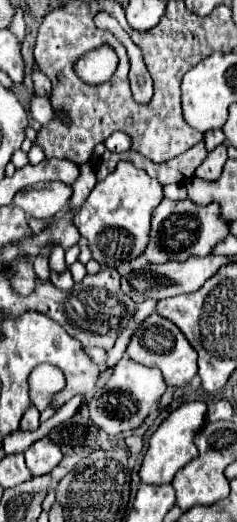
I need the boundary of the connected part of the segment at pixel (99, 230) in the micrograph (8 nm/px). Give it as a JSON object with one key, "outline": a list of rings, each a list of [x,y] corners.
{"outline":[[[119,162],[114,172],[94,186],[88,200],[76,212],[74,226],[80,230],[80,236],[88,240],[94,260],[114,268],[118,262],[132,262],[142,256],[146,242],[150,242],[152,212],[162,198],[164,194],[158,180],[138,170],[132,162]]]}

